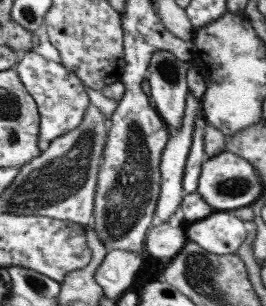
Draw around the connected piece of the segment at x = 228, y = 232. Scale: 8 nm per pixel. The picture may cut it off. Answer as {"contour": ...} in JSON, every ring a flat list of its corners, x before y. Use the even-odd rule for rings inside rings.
{"contour":[[214,210,201,220,185,224,184,235,211,254,235,254,246,237,246,229,246,222,231,213]]}

